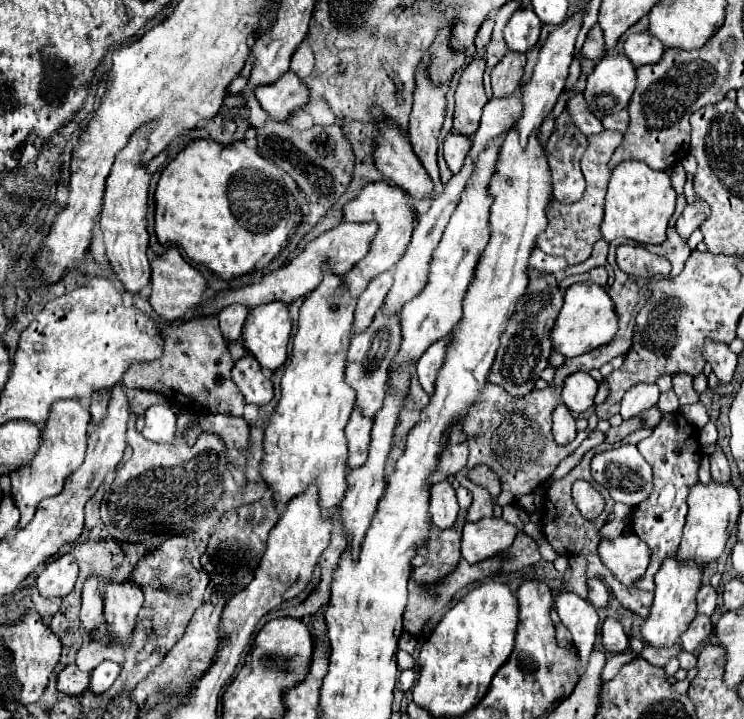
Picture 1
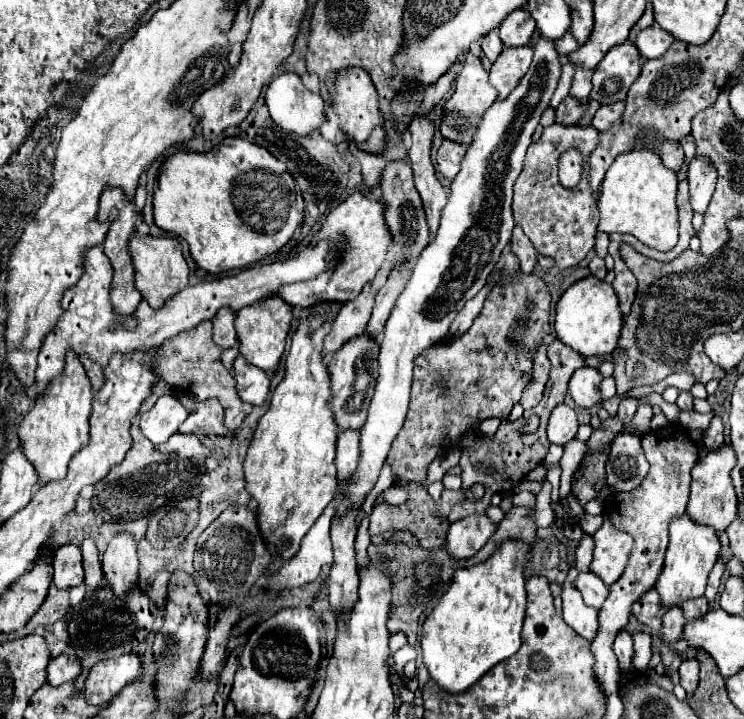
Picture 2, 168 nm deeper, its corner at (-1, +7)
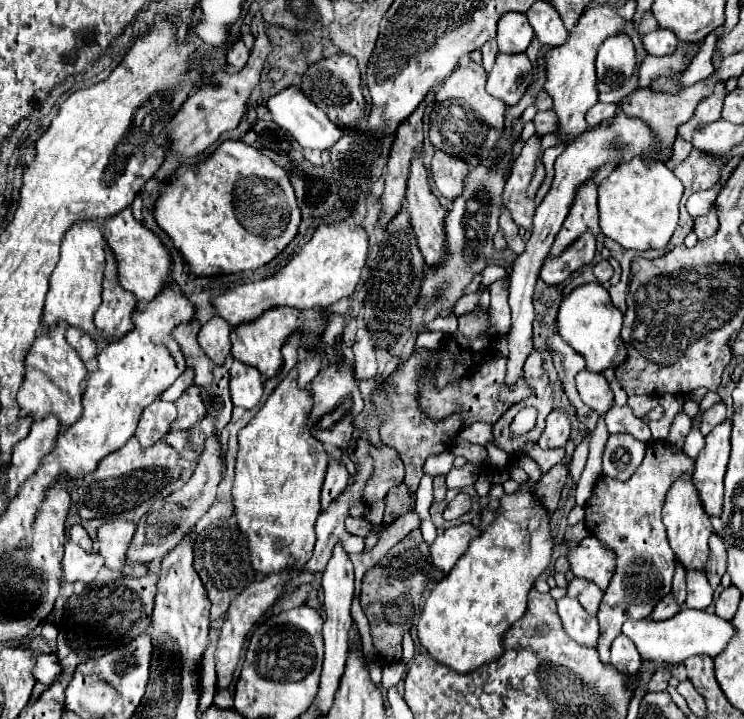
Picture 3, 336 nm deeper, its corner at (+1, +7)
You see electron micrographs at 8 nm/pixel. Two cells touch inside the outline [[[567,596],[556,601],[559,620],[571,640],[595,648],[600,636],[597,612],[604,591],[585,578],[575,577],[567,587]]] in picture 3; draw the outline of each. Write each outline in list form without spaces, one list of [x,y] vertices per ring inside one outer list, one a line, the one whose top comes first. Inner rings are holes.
[[[575,577],[573,580],[570,580],[567,591],[569,598],[578,600],[586,612],[597,617],[598,608],[604,594],[603,590],[600,590],[590,580]]]
[[[569,596],[560,598],[556,604],[559,620],[566,635],[582,646],[597,647],[600,636],[597,617],[586,612],[578,600]]]

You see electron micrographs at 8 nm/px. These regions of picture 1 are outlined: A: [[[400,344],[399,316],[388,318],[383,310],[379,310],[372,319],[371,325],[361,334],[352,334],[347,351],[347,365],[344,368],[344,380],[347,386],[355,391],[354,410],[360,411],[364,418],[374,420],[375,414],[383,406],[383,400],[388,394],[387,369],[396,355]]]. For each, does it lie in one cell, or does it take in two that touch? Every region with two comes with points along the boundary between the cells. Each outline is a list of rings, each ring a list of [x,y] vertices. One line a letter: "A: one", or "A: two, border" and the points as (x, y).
A: one

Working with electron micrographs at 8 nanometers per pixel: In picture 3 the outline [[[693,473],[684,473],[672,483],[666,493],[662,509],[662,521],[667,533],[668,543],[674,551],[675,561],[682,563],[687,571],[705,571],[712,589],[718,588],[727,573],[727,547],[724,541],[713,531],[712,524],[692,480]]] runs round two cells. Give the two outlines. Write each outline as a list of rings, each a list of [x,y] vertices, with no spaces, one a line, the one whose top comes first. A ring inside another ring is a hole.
[[[684,473],[670,486],[662,509],[662,521],[668,543],[675,554],[675,561],[682,563],[687,571],[703,571],[709,555],[709,539],[713,528],[692,476],[693,473]]]
[[[712,532],[709,539],[709,555],[703,571],[705,571],[708,583],[712,589],[718,588],[725,573],[727,573],[727,547],[724,541]]]

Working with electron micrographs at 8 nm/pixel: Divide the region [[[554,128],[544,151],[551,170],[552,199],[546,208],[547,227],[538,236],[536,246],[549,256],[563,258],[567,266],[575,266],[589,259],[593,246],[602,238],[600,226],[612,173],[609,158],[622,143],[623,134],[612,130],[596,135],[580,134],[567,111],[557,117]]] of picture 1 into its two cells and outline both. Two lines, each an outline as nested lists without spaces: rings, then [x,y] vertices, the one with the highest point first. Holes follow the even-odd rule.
[[[563,111],[557,117],[554,128],[555,131],[551,133],[544,151],[547,156],[549,170],[551,170],[552,198],[564,204],[574,203],[581,200],[581,196],[585,192],[586,182],[580,162],[585,150],[587,150],[587,136],[580,134],[580,131],[576,130],[567,111]]]
[[[603,130],[596,135],[588,135],[587,150],[580,162],[586,182],[581,200],[564,204],[552,198],[547,204],[547,227],[538,236],[536,246],[549,256],[563,258],[567,266],[575,266],[589,259],[593,246],[602,238],[600,226],[604,217],[605,194],[612,173],[608,166],[609,158],[622,140],[623,134],[612,130]]]

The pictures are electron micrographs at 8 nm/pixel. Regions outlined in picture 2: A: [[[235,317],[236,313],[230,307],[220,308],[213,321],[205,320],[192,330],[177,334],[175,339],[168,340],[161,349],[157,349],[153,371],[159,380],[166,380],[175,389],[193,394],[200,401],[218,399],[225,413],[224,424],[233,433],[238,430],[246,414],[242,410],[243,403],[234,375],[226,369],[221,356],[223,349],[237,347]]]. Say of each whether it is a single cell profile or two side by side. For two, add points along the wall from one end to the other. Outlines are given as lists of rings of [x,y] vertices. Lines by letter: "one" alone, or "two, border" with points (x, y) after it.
A: two, border (213, 321), (212, 338), (222, 349)

